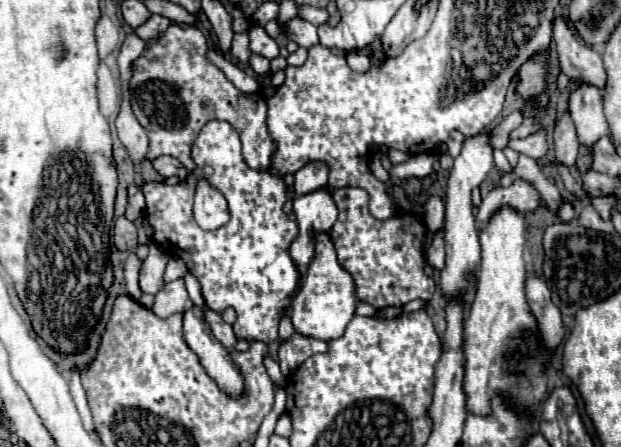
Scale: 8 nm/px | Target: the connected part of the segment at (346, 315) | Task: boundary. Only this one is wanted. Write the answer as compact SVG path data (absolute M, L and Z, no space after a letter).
M318 233L314 237L314 259L308 265L306 277L290 309L290 319L294 323L296 333L304 337L322 339L322 341L338 339L342 337L346 325L354 317L356 305L358 305L358 297L356 297L356 285L354 285L352 275L338 263L330 235Z

